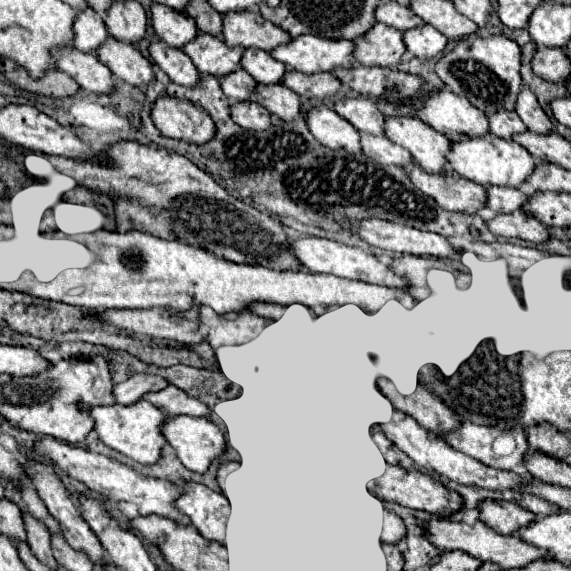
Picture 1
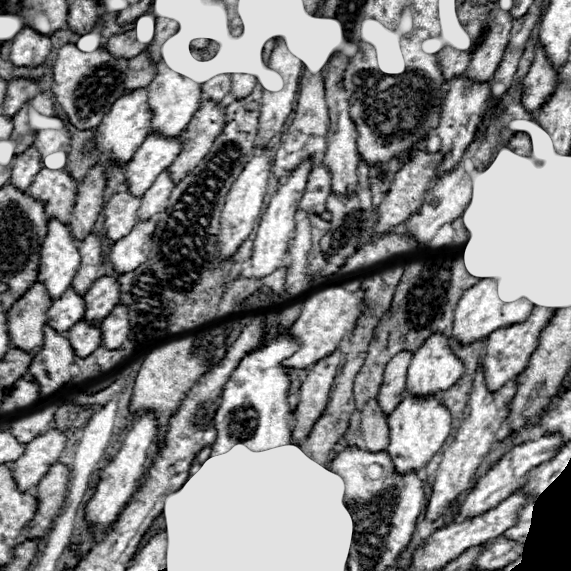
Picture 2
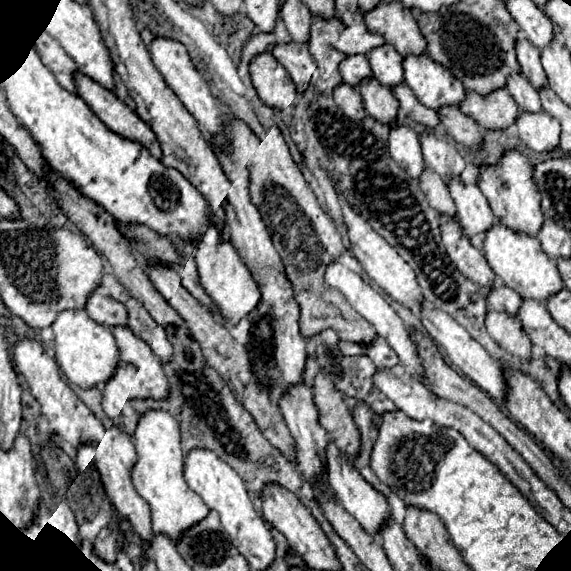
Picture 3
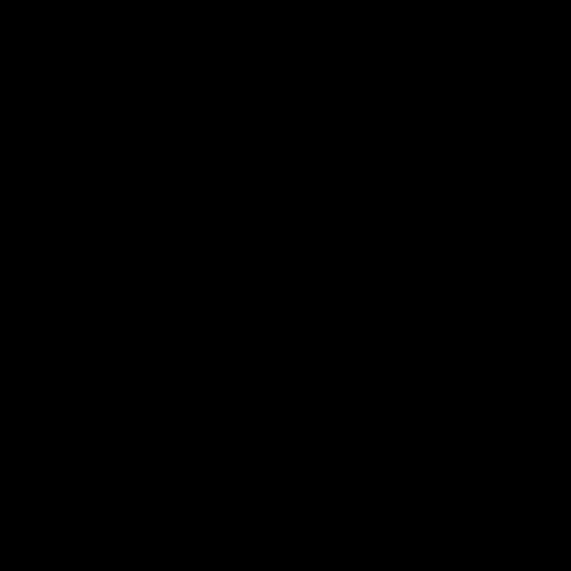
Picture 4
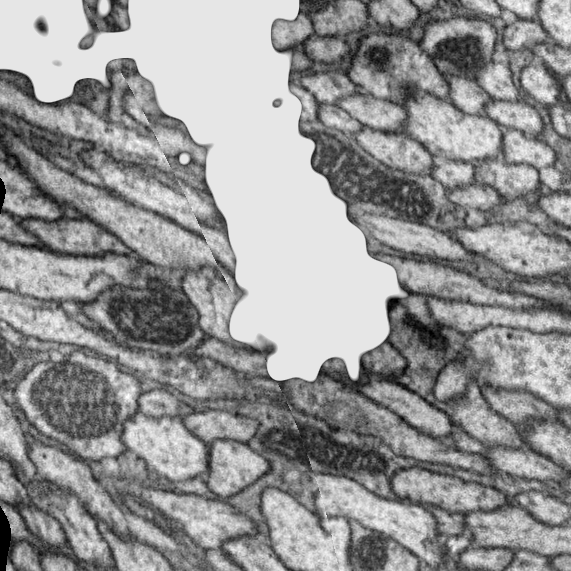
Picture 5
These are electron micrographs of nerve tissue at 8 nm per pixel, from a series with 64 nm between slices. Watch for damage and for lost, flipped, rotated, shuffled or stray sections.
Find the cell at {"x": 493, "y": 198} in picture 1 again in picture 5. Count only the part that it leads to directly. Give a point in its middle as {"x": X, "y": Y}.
{"x": 453, "y": 174}

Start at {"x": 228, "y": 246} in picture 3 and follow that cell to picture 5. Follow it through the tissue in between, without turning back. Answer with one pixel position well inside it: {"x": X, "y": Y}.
{"x": 224, "y": 314}

